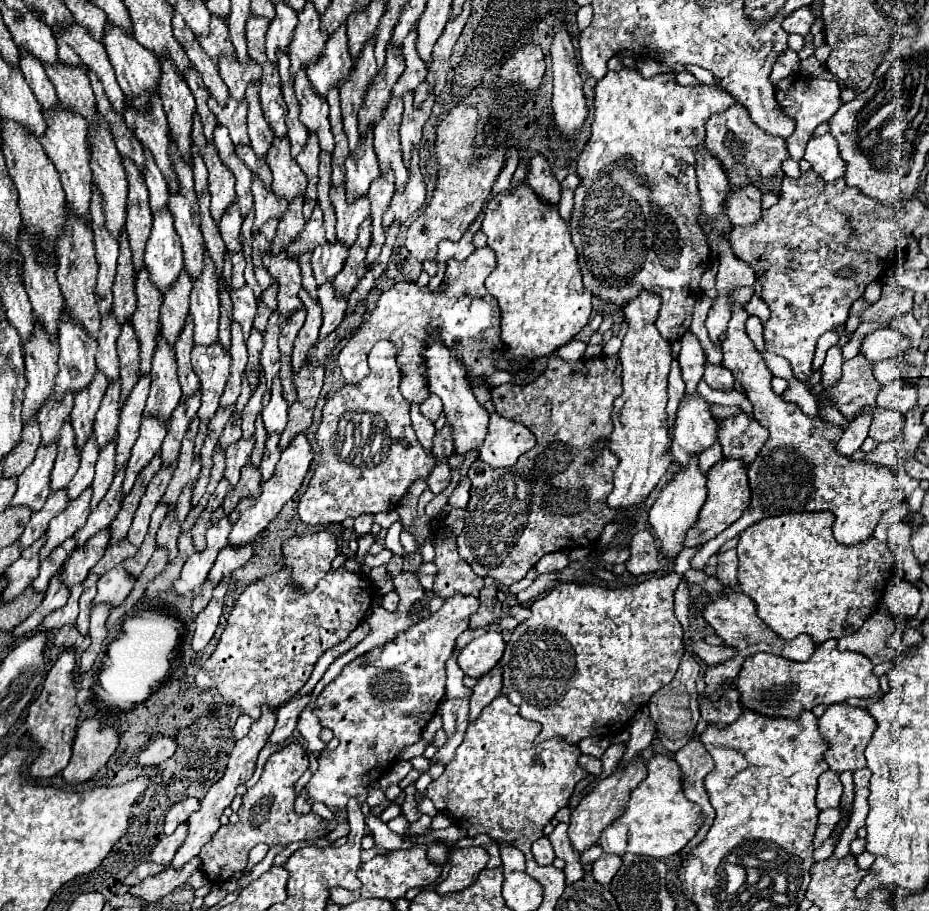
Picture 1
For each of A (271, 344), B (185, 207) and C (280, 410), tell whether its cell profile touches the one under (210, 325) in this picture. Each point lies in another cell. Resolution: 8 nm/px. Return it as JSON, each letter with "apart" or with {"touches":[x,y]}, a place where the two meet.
{"A":"apart","B":{"touches":[202,268]},"C":"apart"}

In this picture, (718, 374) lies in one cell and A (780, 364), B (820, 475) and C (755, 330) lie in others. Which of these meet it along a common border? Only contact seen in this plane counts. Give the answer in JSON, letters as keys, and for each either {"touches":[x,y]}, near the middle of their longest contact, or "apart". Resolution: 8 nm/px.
{"A":"apart","B":{"touches":[729,369]},"C":"apart"}

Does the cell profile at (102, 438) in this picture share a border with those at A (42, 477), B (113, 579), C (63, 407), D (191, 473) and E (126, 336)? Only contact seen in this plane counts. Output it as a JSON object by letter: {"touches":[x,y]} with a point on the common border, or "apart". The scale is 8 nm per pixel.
{"A":"apart","B":"apart","C":"apart","D":"apart","E":{"touches":[120,392]}}

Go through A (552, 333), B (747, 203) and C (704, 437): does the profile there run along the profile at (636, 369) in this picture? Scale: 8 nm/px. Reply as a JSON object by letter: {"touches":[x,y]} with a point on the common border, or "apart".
{"A":"apart","B":"apart","C":{"touches":[667,450]}}

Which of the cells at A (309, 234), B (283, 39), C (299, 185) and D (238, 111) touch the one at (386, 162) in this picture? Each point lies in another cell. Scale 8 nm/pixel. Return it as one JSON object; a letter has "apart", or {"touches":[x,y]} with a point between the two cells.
{"A":"apart","B":"apart","C":"apart","D":"apart"}

